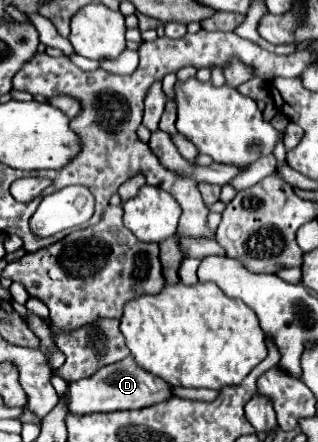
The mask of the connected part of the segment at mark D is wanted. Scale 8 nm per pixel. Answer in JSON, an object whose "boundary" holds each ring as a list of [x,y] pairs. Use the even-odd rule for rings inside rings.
{"boundary":[[[132,356],[100,368],[92,378],[84,378],[78,382],[72,382],[66,392],[68,410],[74,414],[94,414],[94,412],[116,412],[116,410],[132,410],[132,408],[144,408],[158,404],[162,400],[172,398],[172,386],[164,384],[158,376],[152,376],[150,372],[144,372]]]}

